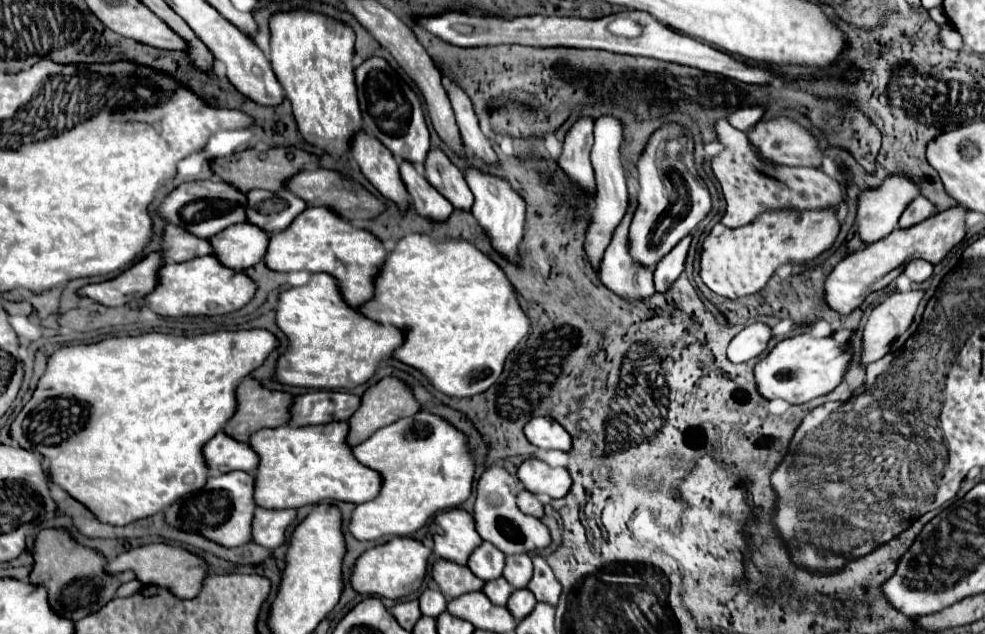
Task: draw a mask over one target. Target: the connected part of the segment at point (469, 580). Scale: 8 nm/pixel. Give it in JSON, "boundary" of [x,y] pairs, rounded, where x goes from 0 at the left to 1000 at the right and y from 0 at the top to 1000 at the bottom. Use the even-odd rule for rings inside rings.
{"boundary":[[[444,882],[440,888],[438,910],[442,913],[448,935],[454,945],[466,942],[466,938],[476,935],[476,932],[490,929],[490,916],[486,916],[486,910],[482,910],[478,904],[478,897],[474,897],[472,891],[464,891],[460,885],[454,885],[454,882]]]}

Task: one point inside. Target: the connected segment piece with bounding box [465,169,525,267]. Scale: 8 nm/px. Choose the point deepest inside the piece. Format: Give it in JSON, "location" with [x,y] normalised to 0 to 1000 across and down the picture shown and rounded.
{"location":[506,330]}

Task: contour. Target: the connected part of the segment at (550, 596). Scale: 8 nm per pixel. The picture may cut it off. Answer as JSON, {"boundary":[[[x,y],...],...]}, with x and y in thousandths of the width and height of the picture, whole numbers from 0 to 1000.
{"boundary":[[[541,875],[541,910],[535,923],[535,929],[543,938],[545,948],[553,948],[559,954],[565,954],[570,938],[570,920],[563,913],[559,894],[549,875]]]}

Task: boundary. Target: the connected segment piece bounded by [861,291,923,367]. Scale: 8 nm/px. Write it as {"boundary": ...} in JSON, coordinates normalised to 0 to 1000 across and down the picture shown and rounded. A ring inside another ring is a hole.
{"boundary":[[[937,459],[907,462],[886,487],[876,519],[874,576],[882,576],[905,554],[905,541],[923,519]]]}

